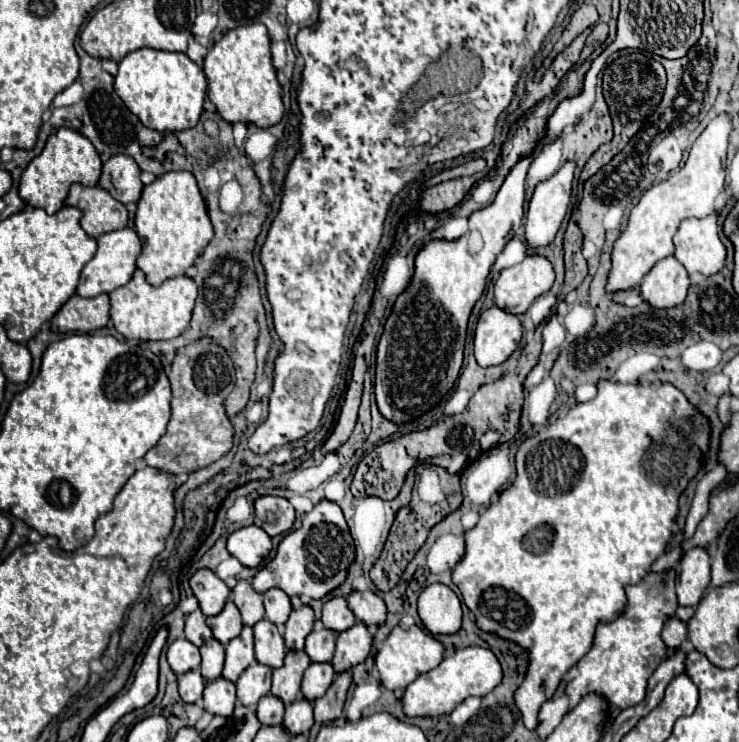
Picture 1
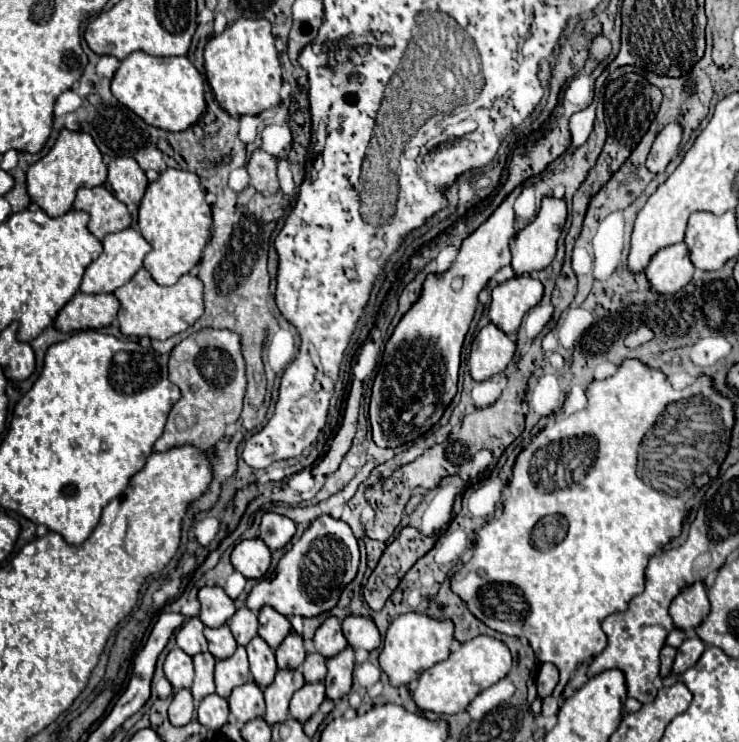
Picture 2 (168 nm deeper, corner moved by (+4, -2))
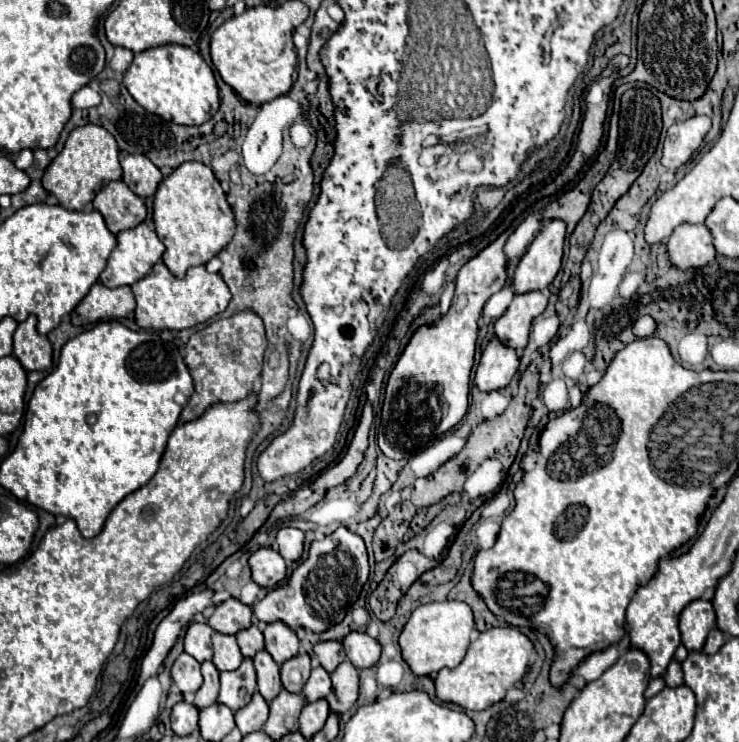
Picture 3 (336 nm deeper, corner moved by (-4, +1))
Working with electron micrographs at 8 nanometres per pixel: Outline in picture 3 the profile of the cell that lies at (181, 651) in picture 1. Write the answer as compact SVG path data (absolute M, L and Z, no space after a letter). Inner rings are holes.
M185 652L175 660L175 664L171 668L171 678L183 694L193 694L203 684L199 662Z

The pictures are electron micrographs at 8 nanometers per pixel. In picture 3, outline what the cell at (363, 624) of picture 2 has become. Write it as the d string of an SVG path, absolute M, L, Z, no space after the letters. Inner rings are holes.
M351 632L349 636L343 638L343 648L347 654L347 660L357 668L371 668L377 664L381 656L381 646L377 640L373 640L365 632Z

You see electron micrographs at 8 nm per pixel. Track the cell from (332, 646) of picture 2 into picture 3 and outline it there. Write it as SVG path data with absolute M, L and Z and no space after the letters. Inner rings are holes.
M329 640L329 642L321 642L313 648L315 656L319 658L321 666L331 674L335 672L335 668L345 660L345 650L341 646L341 642L337 640Z

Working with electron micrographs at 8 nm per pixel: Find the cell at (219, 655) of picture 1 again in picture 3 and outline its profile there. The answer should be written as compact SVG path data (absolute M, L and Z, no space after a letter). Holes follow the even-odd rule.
M203 662L201 664L201 672L203 672L205 682L197 690L195 700L193 700L193 706L197 710L203 710L209 704L215 704L217 702L217 694L219 694L219 670L215 668L215 664L213 662Z

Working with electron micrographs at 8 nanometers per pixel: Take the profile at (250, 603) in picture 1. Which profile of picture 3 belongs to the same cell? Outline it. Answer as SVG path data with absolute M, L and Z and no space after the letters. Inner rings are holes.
M253 624L249 630L241 630L237 634L237 644L239 644L241 654L245 658L253 658L257 652L261 652L265 648L265 644L263 644L263 632L259 630L257 624Z

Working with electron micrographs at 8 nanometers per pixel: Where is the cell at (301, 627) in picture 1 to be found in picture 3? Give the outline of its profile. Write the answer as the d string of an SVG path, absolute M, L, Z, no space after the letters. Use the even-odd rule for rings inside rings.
M297 654L295 658L281 664L281 682L287 692L301 694L301 688L305 686L305 680L309 678L311 666L307 654Z

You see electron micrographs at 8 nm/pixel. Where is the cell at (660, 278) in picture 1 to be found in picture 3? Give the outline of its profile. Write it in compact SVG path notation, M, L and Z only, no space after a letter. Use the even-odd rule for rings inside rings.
M679 224L667 242L667 252L671 264L681 270L701 268L717 254L713 236L705 224Z

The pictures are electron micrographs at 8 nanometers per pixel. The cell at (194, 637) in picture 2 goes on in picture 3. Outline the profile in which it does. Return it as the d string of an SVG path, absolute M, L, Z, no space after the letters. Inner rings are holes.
M193 622L185 634L185 652L193 656L197 662L211 660L213 658L211 636L213 636L213 628L209 624Z

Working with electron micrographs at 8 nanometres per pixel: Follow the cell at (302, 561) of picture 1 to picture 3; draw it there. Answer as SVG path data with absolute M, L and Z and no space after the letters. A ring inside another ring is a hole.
M341 526L333 534L311 544L309 558L293 570L287 586L277 586L263 600L259 600L253 606L253 616L261 624L283 622L291 630L301 626L311 632L325 632L345 618L349 608L359 598L367 578L369 564L365 542L359 534Z

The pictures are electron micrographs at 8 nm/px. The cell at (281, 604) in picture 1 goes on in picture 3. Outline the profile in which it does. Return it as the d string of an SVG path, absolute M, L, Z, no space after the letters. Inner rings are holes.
M273 622L265 626L265 650L277 664L299 654L299 640L295 632L283 622Z

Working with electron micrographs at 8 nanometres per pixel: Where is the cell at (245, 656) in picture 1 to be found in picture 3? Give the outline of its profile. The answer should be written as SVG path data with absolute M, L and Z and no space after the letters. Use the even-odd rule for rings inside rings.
M245 658L237 670L221 672L221 690L217 702L237 712L249 704L255 690L257 690L257 680L255 680L253 660Z

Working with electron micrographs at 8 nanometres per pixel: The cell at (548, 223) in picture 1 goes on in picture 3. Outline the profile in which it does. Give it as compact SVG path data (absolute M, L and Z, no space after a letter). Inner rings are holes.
M553 220L539 236L531 242L525 256L515 268L513 290L515 294L525 294L533 290L547 290L555 280L565 244L565 222Z

